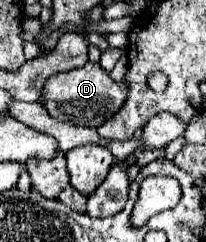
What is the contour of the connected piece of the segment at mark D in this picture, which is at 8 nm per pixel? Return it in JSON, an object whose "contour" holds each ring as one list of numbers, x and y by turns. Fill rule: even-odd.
{"contour":[[91,61,85,63,85,67,51,75,43,89,43,107,51,117,59,121,71,121,83,127,99,127,101,123,105,123,105,119,109,119,121,109,125,99,127,99,125,81,115,83,99,63]]}

